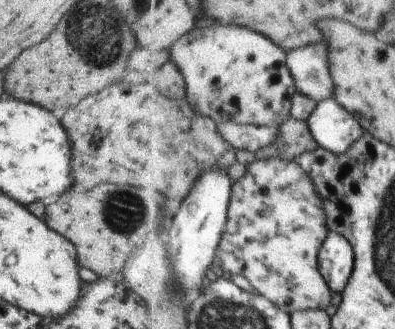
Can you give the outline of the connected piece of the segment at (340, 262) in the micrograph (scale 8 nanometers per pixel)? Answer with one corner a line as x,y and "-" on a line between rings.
331,230
320,252
320,265
334,293
343,294
351,283
356,267
355,246
344,234

